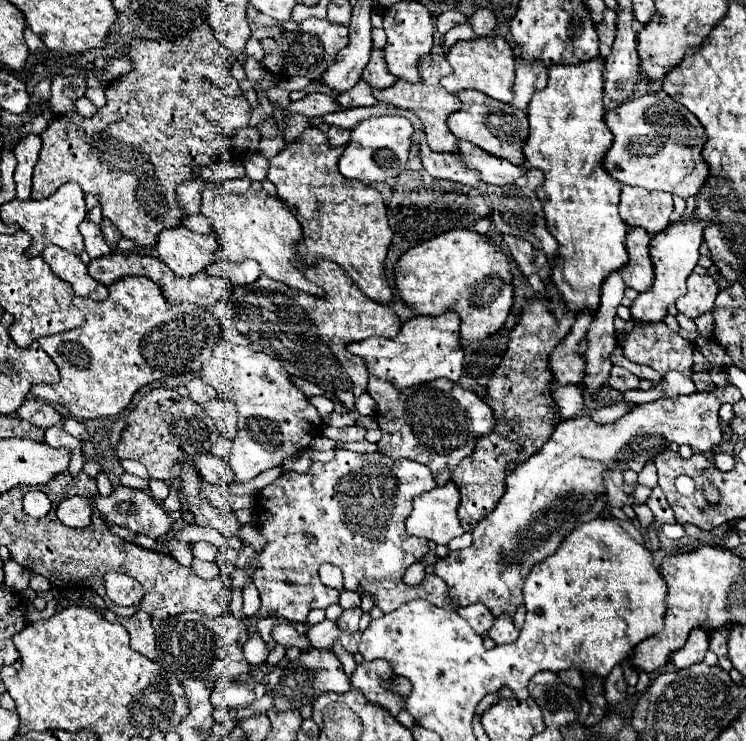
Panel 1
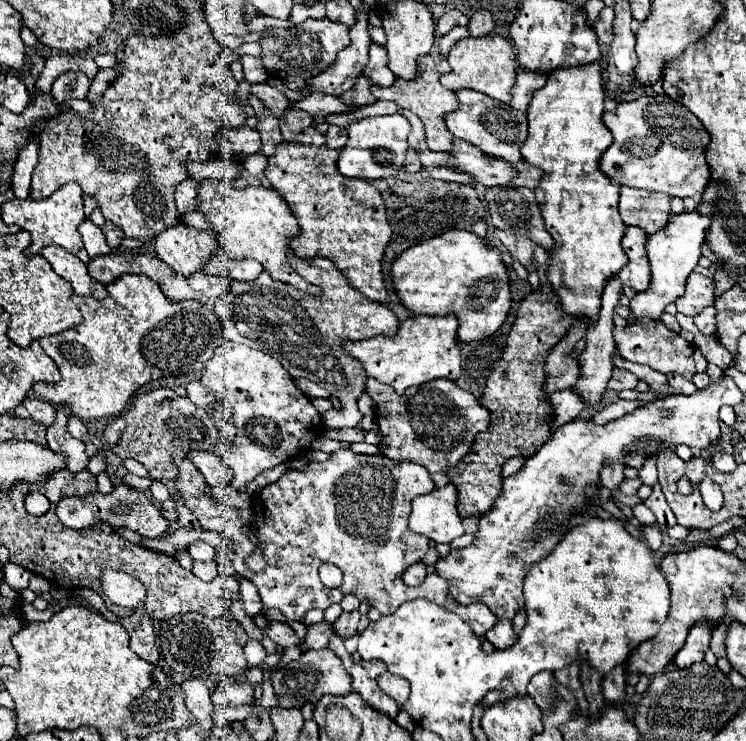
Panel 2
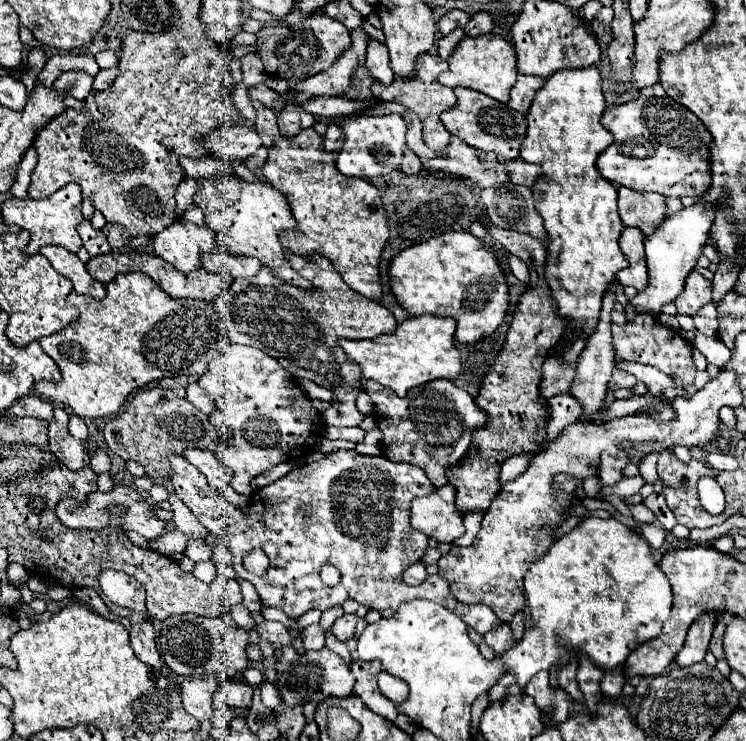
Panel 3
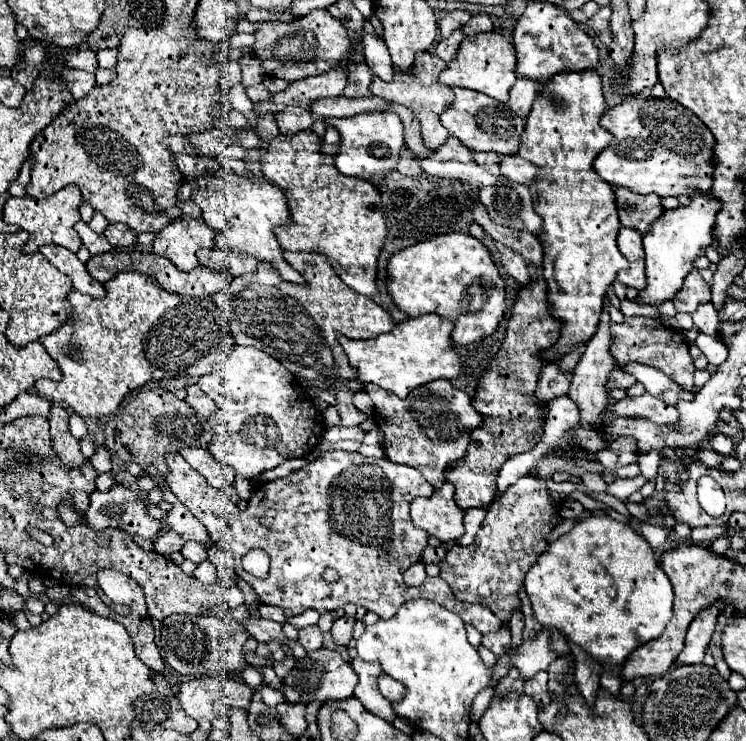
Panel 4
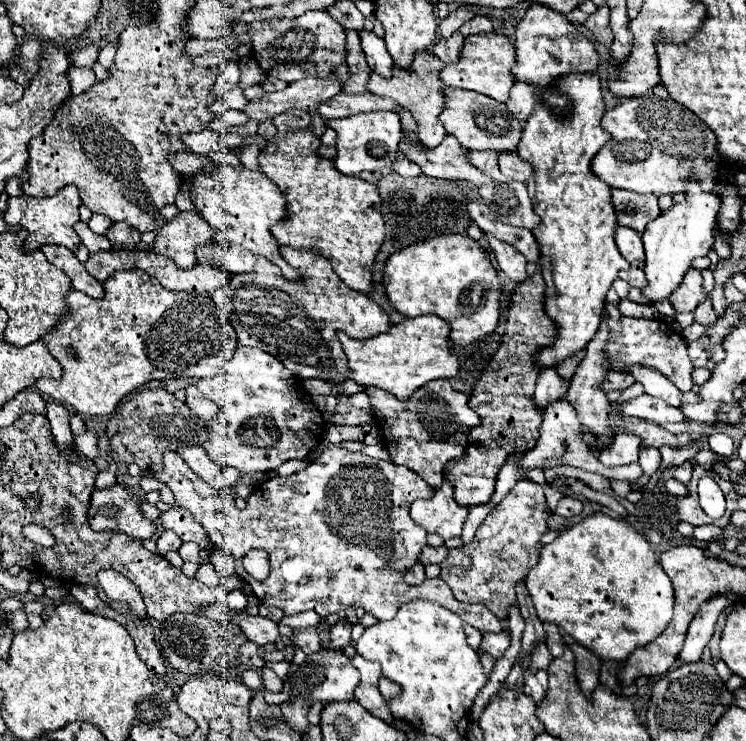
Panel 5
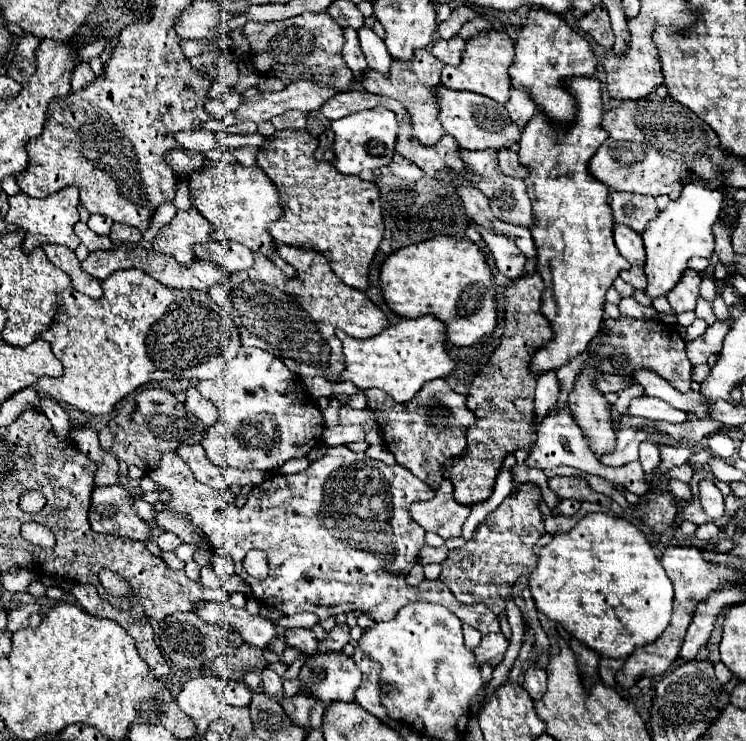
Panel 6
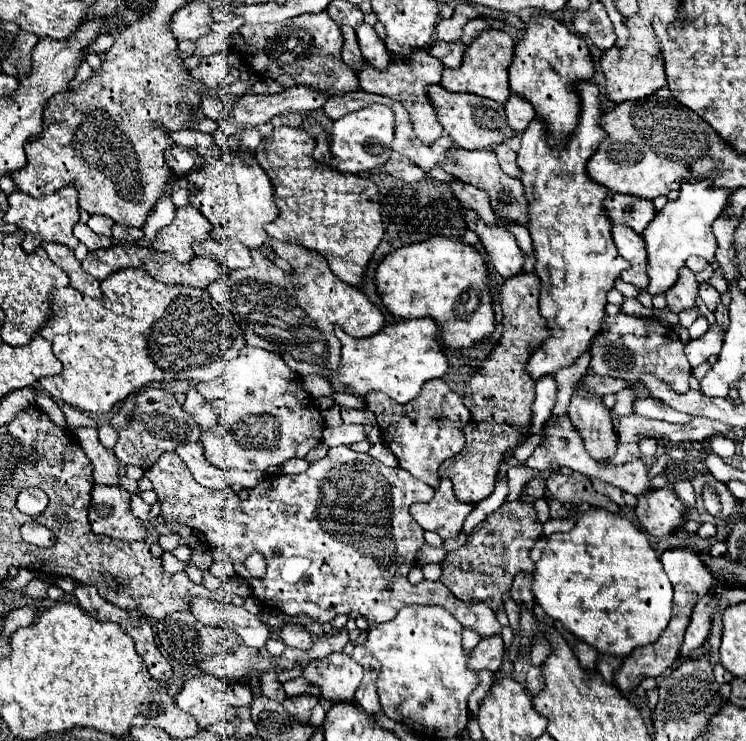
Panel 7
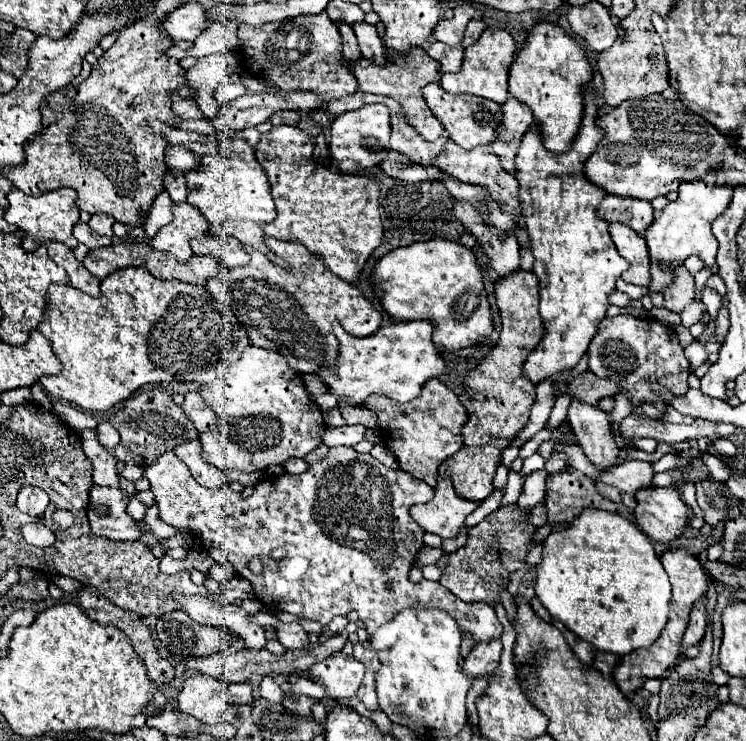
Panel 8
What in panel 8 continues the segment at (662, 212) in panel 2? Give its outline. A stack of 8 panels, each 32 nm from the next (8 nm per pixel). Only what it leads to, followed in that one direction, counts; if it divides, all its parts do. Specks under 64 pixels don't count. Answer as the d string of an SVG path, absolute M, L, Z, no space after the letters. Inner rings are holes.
M608 194L600 202L600 208L596 210L596 214L602 220L608 220L610 224L612 222L626 224L632 230L636 230L640 236L644 236L646 228L654 222L654 210L652 210L650 202L620 198L620 196L612 196L612 194Z

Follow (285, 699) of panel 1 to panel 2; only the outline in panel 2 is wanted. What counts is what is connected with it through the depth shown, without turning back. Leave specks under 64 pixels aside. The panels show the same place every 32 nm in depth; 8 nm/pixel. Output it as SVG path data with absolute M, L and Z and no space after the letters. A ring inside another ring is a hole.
M328 648L302 652L302 656L296 662L292 662L288 668L274 670L270 680L272 680L272 686L276 690L280 708L302 708L308 702L312 702L312 704L318 702L326 694L346 696L348 692L352 692L350 672L344 668L342 660Z

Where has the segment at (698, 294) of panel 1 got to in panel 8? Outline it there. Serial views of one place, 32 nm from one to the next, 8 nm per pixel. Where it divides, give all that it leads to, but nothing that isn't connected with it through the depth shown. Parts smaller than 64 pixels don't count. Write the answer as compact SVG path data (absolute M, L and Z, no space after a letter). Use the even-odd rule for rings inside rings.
M674 268L674 280L662 290L664 296L664 308L670 312L682 312L692 300L694 300L694 278L684 268Z

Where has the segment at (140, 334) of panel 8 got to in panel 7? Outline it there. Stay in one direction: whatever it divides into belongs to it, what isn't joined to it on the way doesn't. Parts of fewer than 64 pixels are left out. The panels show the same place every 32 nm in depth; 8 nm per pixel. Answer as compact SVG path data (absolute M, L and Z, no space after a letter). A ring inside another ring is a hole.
M124 268L124 270L118 270L114 274L110 274L104 282L102 282L102 298L96 300L96 298L90 298L90 296L84 296L82 292L66 286L66 288L52 288L52 310L50 310L50 318L48 322L42 326L40 334L44 338L50 338L52 340L52 350L56 354L56 358L64 364L64 370L62 374L58 376L48 376L48 378L40 378L40 386L44 392L48 392L52 396L52 400L62 400L66 404L72 404L84 412L110 412L110 408L116 404L116 402L122 402L128 394L132 394L134 390L142 388L144 384L148 382L164 382L164 380L196 380L196 382L210 382L214 380L216 376L220 376L224 372L224 366L228 360L234 360L240 350L246 346L246 340L244 340L244 332L242 328L238 326L238 322L234 320L232 312L222 308L204 288L192 288L192 286L182 286L182 284L162 284L158 280L154 280L144 268Z

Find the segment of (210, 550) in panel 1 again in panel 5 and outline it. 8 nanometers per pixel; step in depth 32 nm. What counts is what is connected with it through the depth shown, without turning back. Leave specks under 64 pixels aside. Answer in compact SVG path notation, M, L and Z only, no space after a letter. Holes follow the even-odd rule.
M186 542L186 544L182 544L178 550L176 550L178 554L180 554L180 558L184 560L184 562L198 562L198 554L200 554L200 546L198 544L194 544L194 542Z

